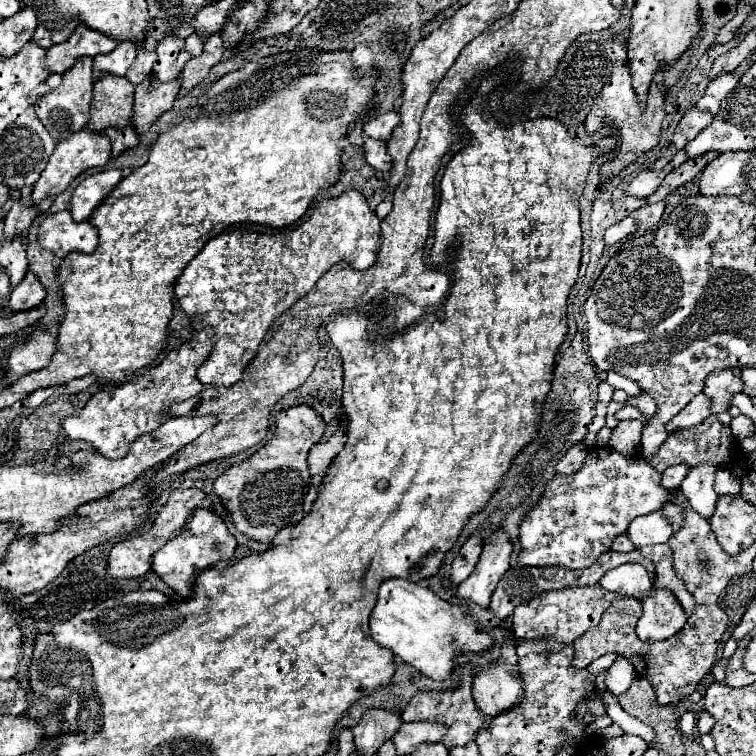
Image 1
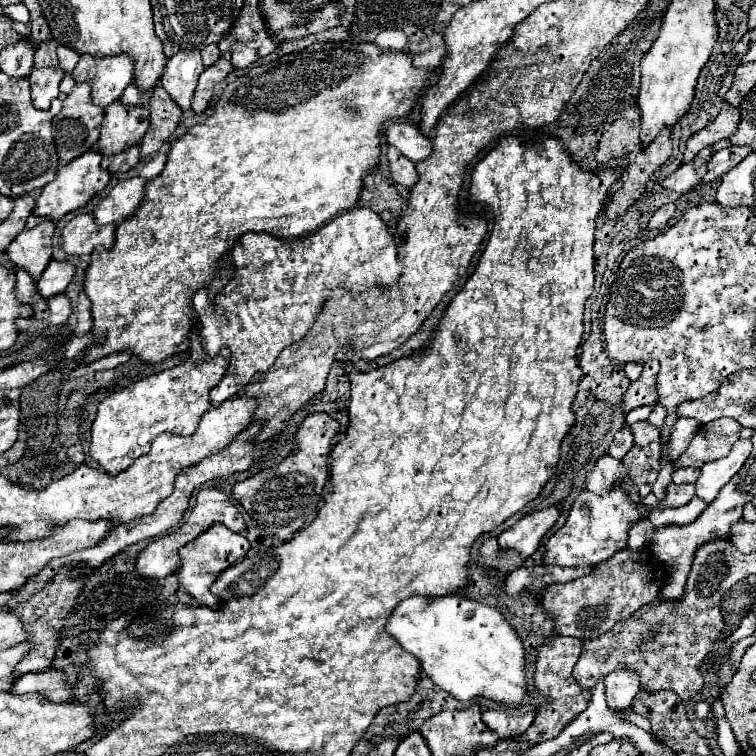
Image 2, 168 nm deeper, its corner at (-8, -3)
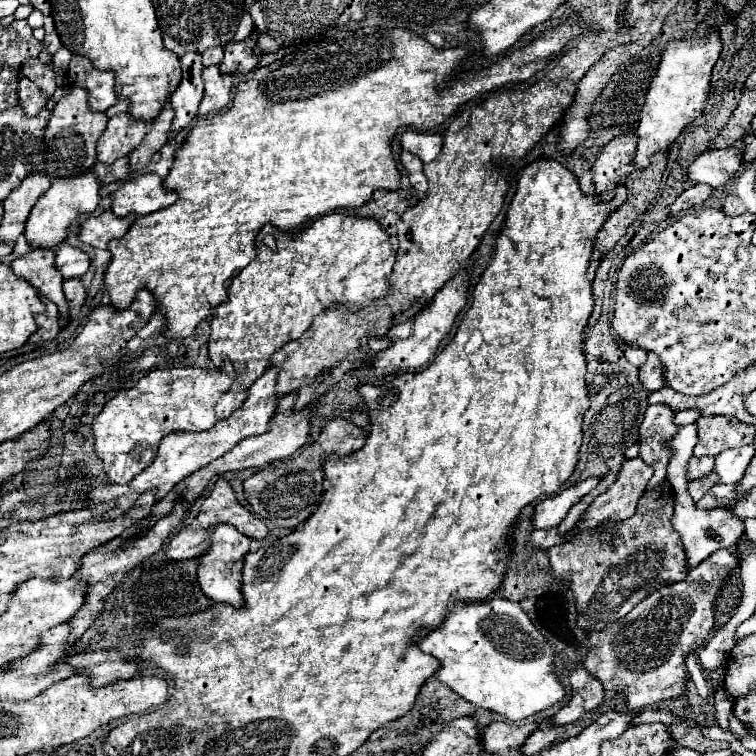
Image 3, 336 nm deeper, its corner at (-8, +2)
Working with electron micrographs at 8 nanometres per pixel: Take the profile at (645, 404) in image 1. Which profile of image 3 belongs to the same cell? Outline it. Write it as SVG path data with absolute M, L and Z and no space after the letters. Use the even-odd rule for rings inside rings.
M648 352L646 364L640 368L640 382L642 382L646 392L656 392L664 386L662 362L658 360L658 356L654 352Z

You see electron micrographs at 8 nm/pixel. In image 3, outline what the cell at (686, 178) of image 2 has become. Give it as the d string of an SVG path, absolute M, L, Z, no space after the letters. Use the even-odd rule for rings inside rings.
M734 144L724 150L706 150L688 166L688 180L692 184L708 184L712 188L722 186L742 170L742 146Z

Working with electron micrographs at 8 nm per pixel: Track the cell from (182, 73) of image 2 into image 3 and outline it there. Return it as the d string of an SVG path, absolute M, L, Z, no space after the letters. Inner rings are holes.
M198 52L184 54L180 58L180 64L182 64L182 80L170 96L170 104L176 112L174 122L172 122L174 132L186 128L192 122L192 118L198 114L198 104L204 92L204 84L202 84L204 66L202 66L200 54Z

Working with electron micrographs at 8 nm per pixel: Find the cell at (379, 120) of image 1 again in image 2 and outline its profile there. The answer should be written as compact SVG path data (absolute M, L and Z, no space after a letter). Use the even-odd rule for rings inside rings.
M410 123L390 125L390 129L386 131L386 139L388 139L390 145L394 145L404 157L408 157L414 163L424 161L432 153L430 139L424 137L420 133L420 129L410 125Z

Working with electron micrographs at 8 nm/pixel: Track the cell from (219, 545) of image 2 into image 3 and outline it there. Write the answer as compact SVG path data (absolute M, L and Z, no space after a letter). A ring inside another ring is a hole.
M222 524L222 526L214 526L214 530L210 530L210 540L212 540L210 550L206 550L206 554L202 558L198 558L198 584L212 602L242 606L244 598L240 594L240 584L242 584L240 570L242 570L242 558L250 546L250 538L240 534L234 526Z

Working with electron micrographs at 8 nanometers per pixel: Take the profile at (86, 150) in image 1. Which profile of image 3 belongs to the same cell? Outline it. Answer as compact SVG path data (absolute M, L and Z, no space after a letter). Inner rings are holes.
M94 170L86 174L76 174L72 178L54 178L52 186L38 198L34 208L30 210L24 236L34 248L54 248L66 238L68 226L86 212L94 212L100 202L100 182Z

